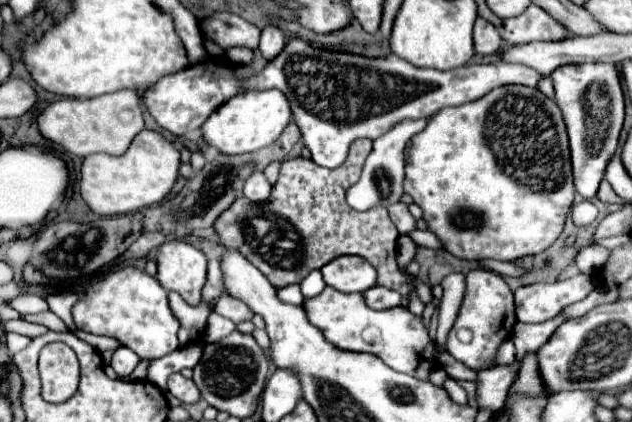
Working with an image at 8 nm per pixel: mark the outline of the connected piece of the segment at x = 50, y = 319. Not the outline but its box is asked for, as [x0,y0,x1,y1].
[23,311,67,331]

